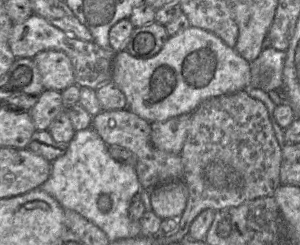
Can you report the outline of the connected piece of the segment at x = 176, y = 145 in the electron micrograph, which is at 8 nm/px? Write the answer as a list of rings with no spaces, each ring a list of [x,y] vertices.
[[[191,113],[169,118],[162,122],[151,123],[151,141],[165,152],[179,154],[182,151]]]

